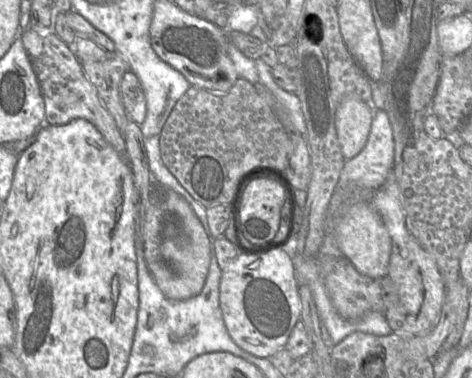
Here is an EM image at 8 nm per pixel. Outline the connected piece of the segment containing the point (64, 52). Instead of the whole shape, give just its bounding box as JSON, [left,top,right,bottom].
[21,28,128,162]

